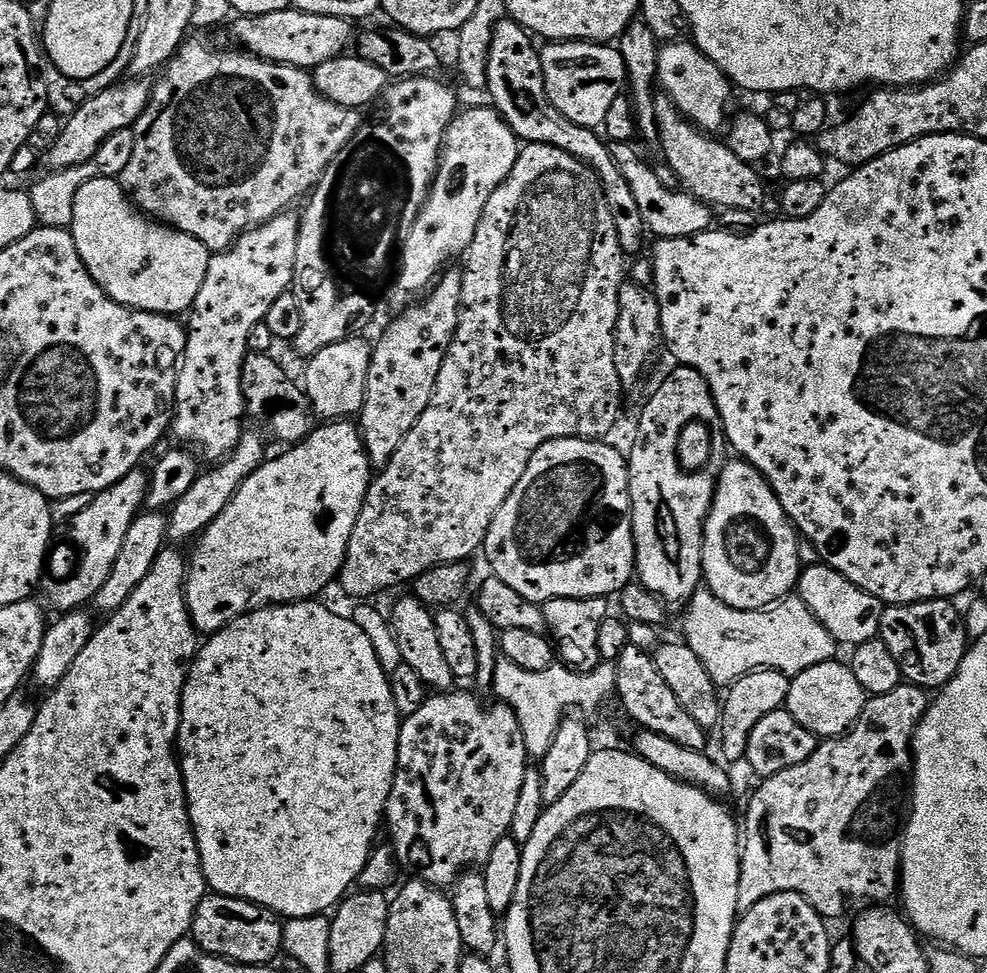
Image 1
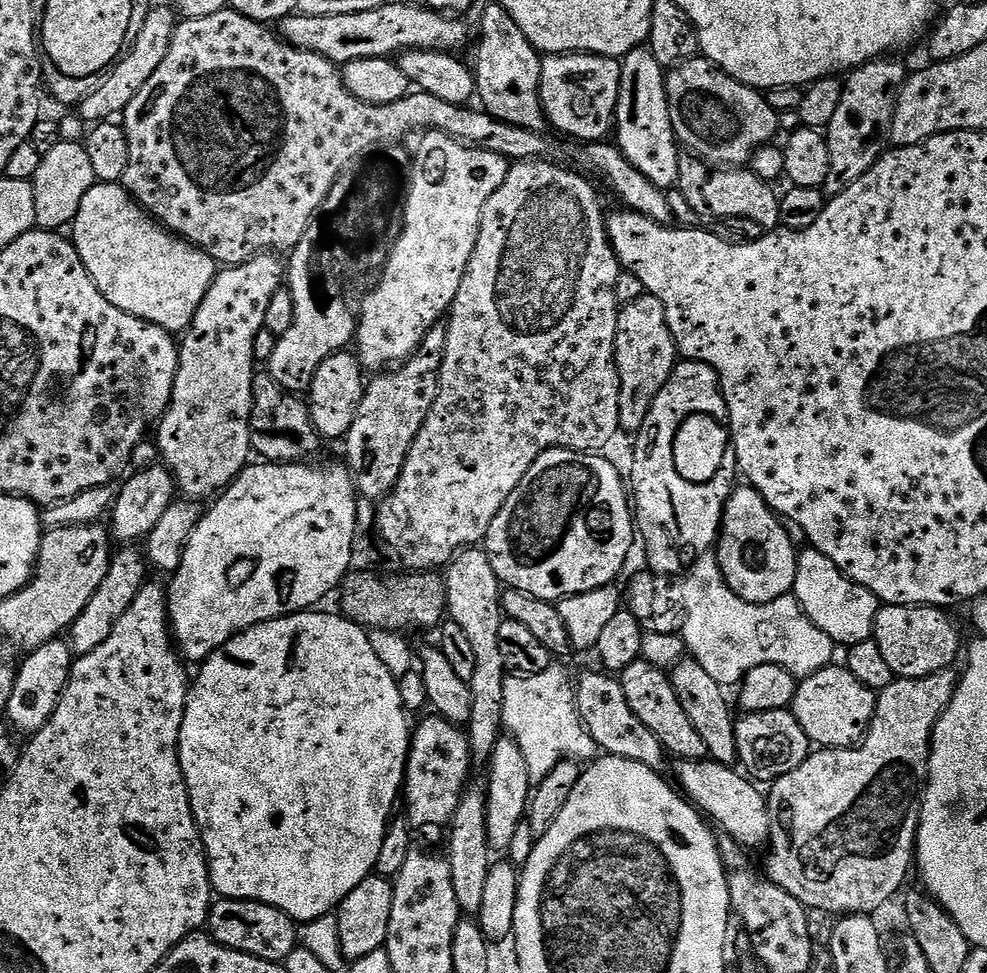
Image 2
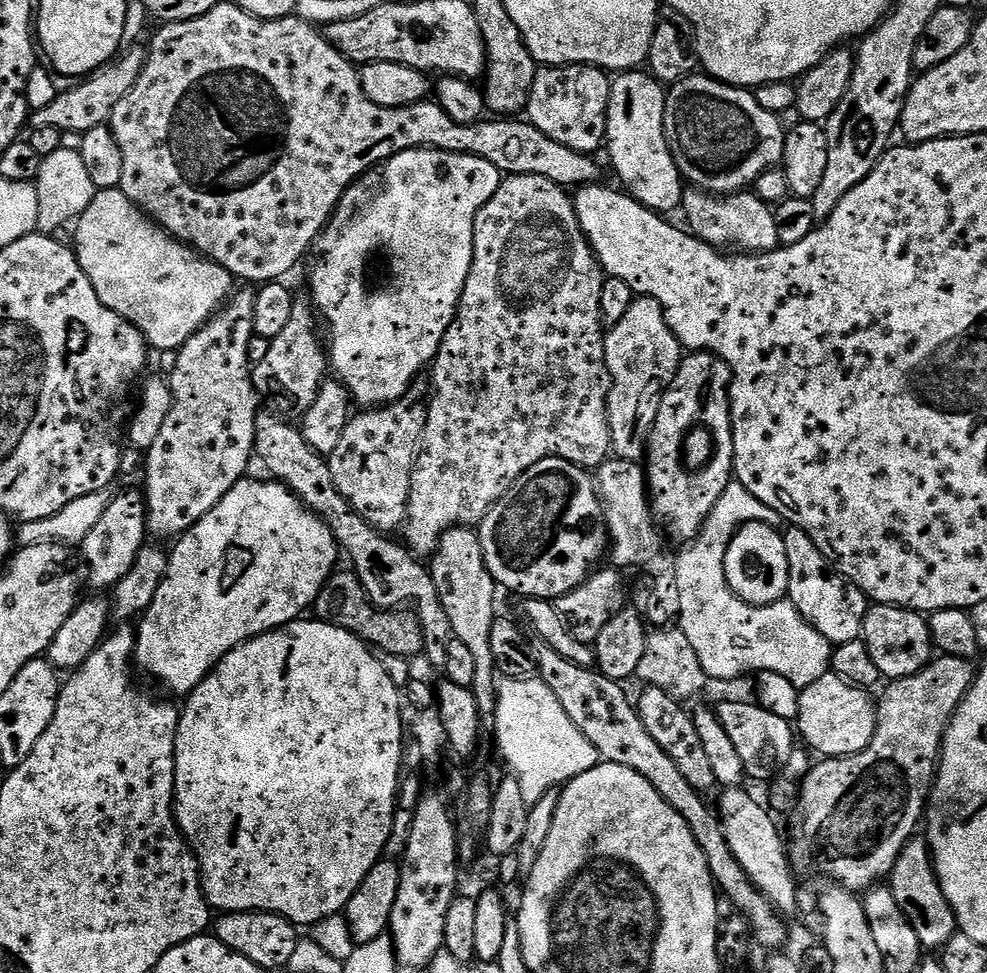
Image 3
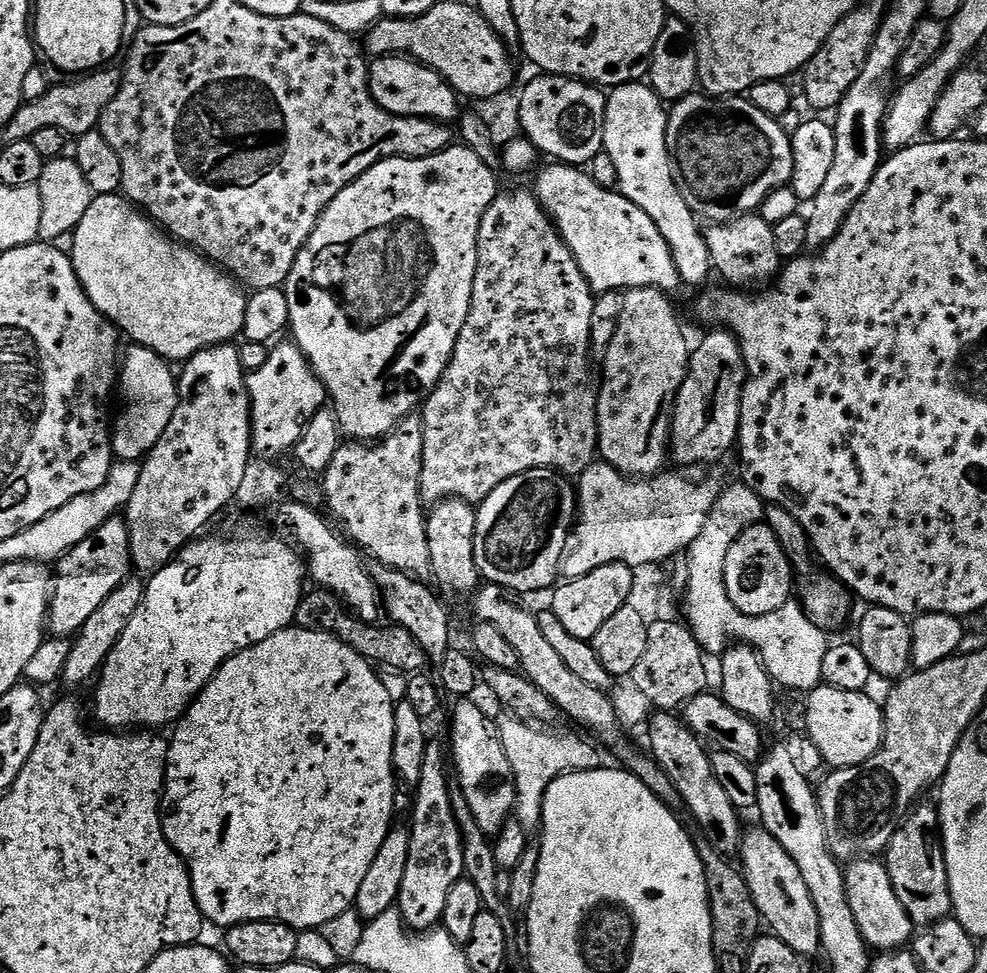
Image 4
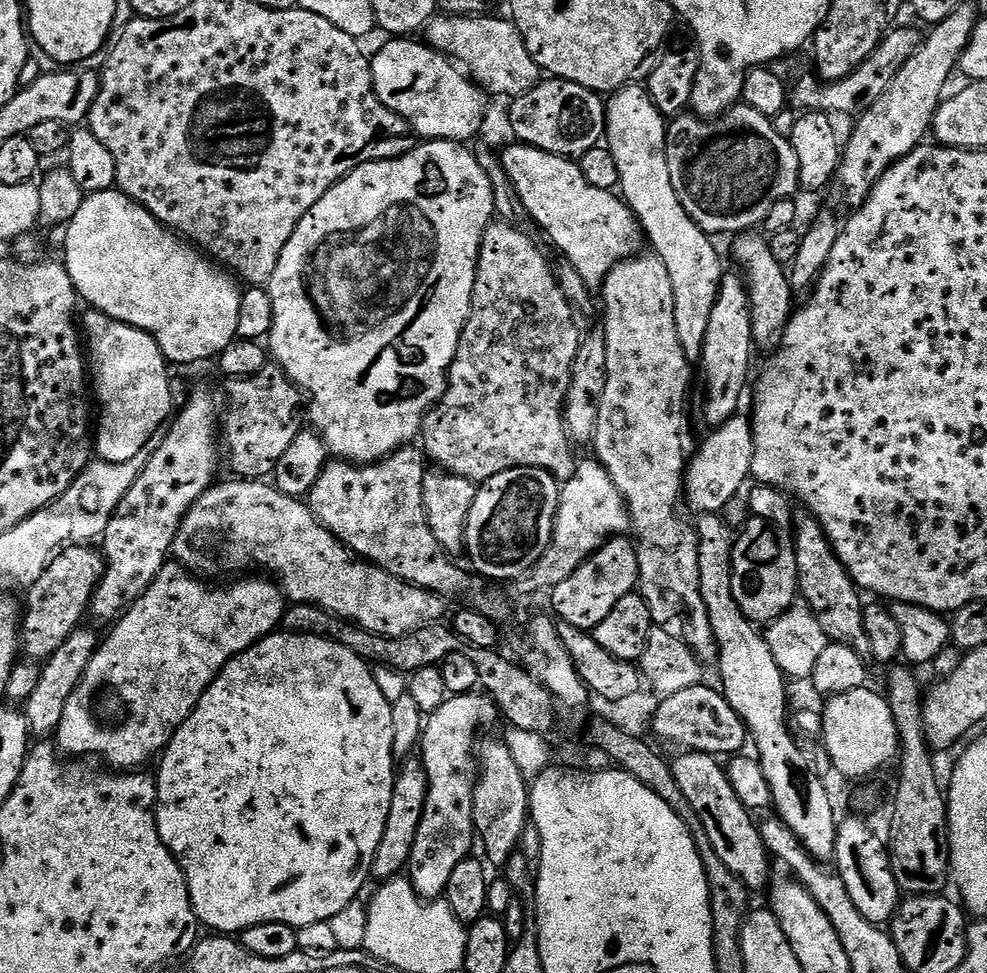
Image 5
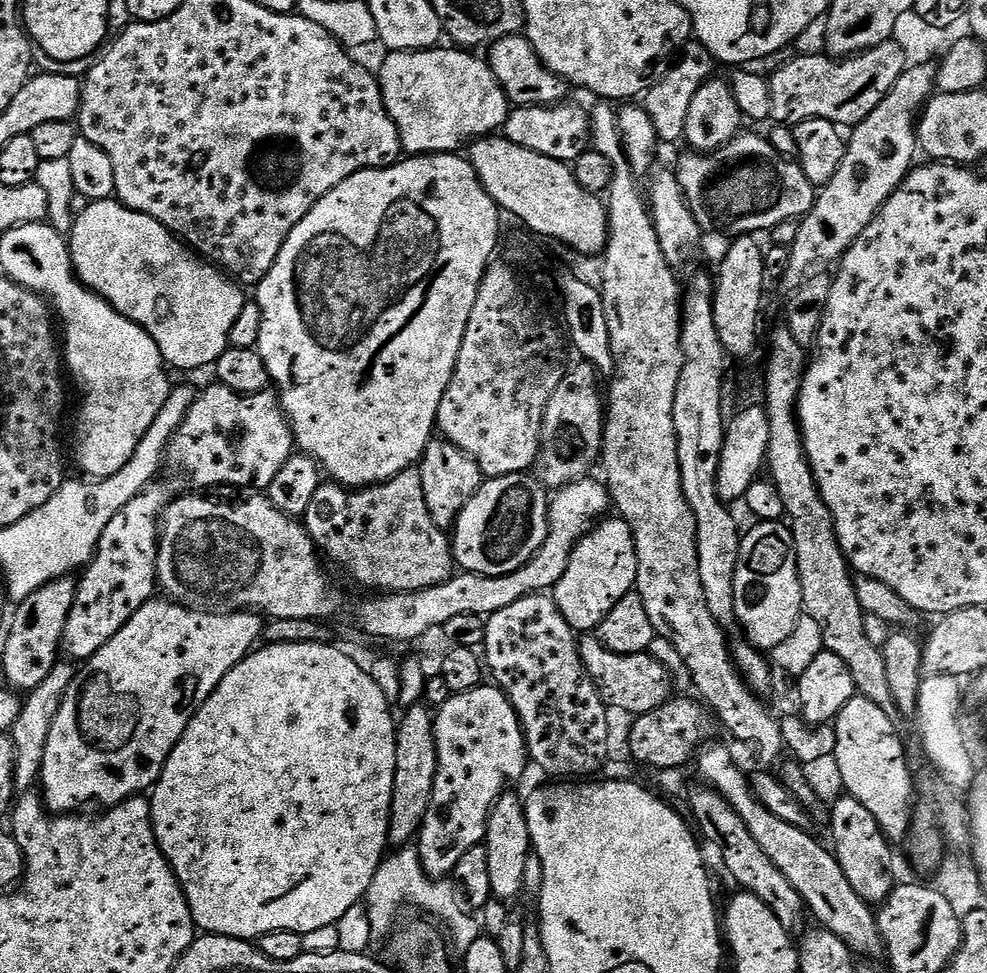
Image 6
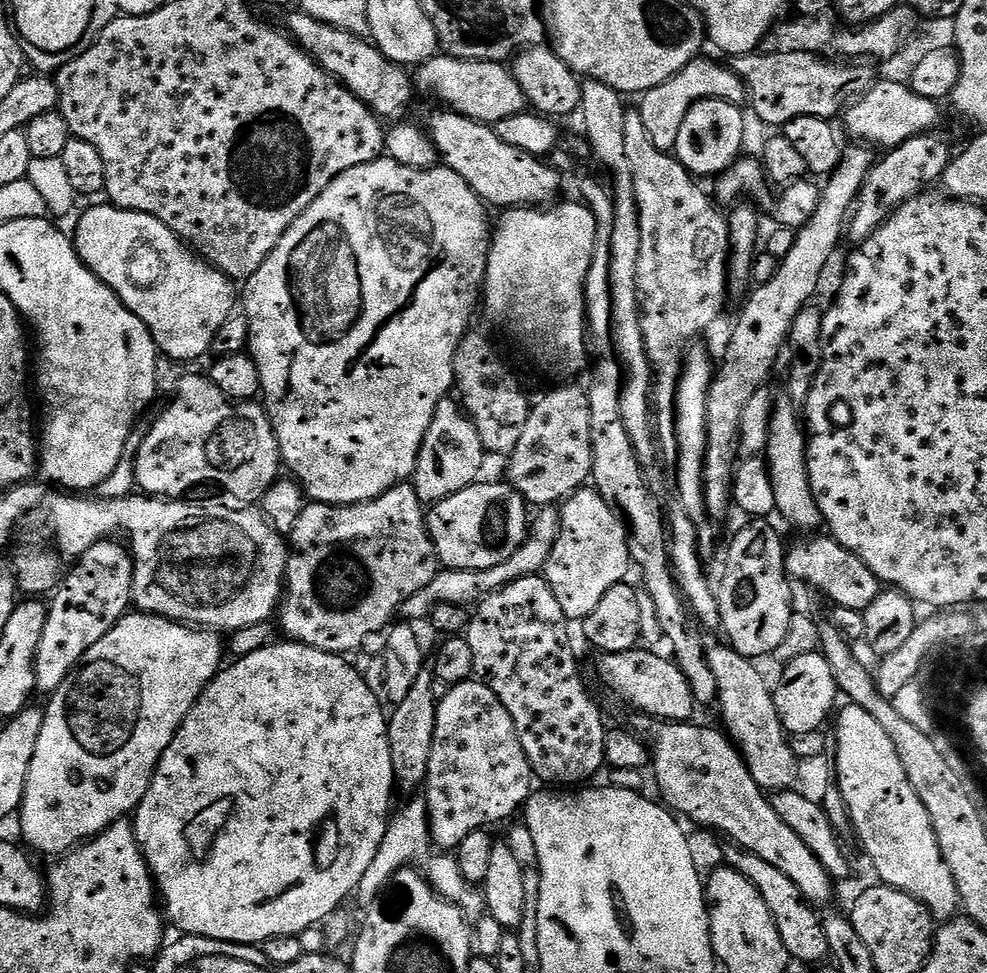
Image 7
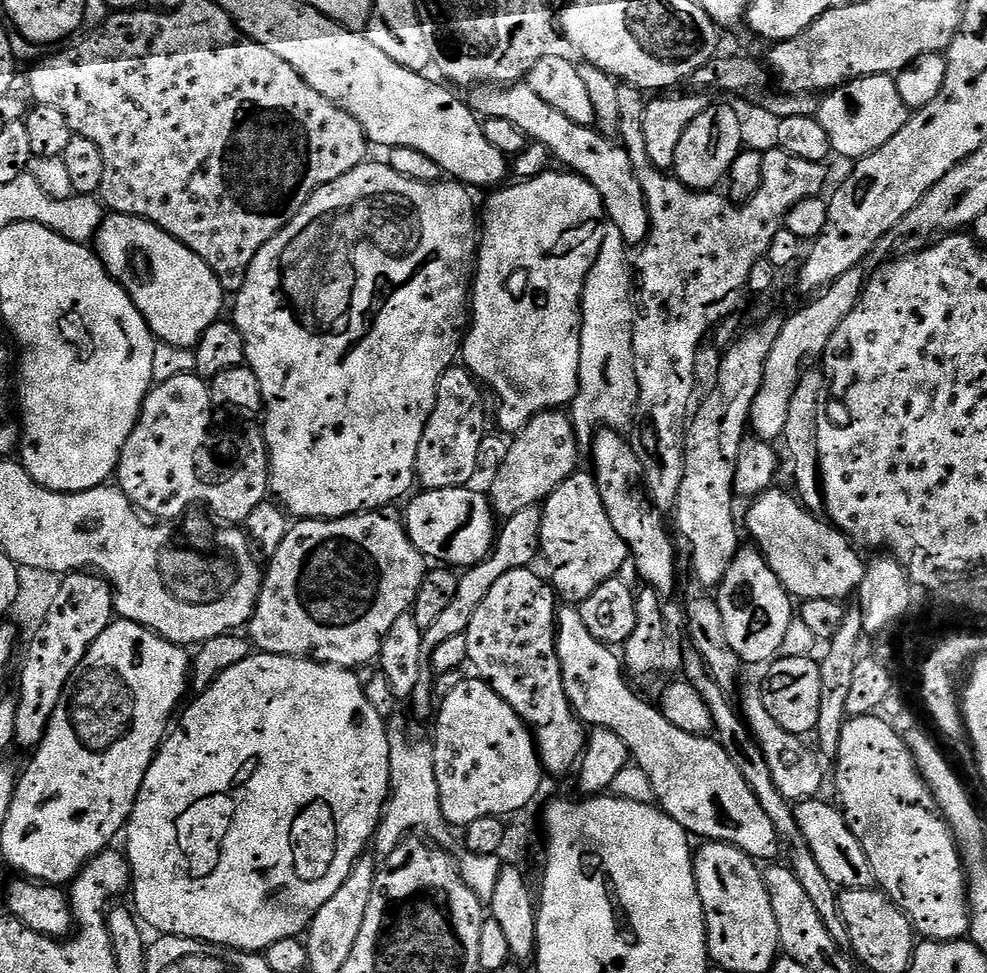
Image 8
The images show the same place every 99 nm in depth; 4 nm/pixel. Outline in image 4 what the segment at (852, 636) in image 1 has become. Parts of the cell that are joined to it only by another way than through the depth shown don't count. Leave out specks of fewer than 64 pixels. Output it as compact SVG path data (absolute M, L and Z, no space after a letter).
M768 504L766 523L770 530L774 530L774 538L778 538L782 550L787 554L788 560L792 564L793 573L799 579L800 576L804 579L804 597L802 597L804 612L825 632L835 633L835 628L842 627L852 612L853 593L844 587L842 581L827 571L816 572L817 561L813 556L812 543L808 540L806 530L802 530L802 522L798 522L798 518L794 518L794 514L790 514L790 510L782 510L782 506L777 504Z

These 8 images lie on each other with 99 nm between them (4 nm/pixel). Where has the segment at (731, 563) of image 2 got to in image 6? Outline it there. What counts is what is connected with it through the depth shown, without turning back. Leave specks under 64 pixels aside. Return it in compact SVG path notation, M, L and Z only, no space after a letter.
M761 520L753 523L753 528L743 533L738 554L738 566L734 570L734 614L736 624L744 627L747 643L761 650L771 650L782 646L786 638L800 621L804 610L802 586L796 569L796 555L792 549L792 531L787 523L779 520Z

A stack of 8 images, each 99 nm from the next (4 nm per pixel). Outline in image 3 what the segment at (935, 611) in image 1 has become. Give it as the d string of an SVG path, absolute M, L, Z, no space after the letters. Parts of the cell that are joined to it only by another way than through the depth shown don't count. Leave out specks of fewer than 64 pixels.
M873 603L864 619L862 639L866 650L870 650L870 658L874 658L874 666L878 666L881 677L889 681L906 678L925 668L934 659L929 621L921 613L911 612L908 608Z

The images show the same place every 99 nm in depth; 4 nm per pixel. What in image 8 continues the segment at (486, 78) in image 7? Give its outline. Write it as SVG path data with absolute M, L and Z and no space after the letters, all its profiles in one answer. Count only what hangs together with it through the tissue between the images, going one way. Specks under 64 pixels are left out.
M526 82L507 86L477 84L469 92L472 93L466 96L466 103L477 116L484 120L506 118L506 122L514 122L514 126L518 126L518 130L522 130L529 141L537 140L538 143L545 144L549 154L554 159L561 160L564 163L561 165L567 171L584 176L586 182L590 182L590 186L594 186L594 190L598 190L603 198L607 219L618 226L618 234L622 234L625 245L643 245L652 223L648 217L644 191L630 162L630 154L624 147L617 146L595 127L570 122L562 110L554 110L550 102L542 102L542 98L538 98L538 94L534 94Z

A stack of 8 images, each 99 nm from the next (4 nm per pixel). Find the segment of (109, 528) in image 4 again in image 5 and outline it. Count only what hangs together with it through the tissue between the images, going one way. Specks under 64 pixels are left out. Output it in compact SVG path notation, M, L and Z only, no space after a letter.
M69 546L50 562L50 566L27 589L28 604L22 608L22 627L20 630L20 647L29 661L43 662L70 638L75 628L81 627L83 616L90 612L92 595L102 578L106 561L99 551L92 546Z

